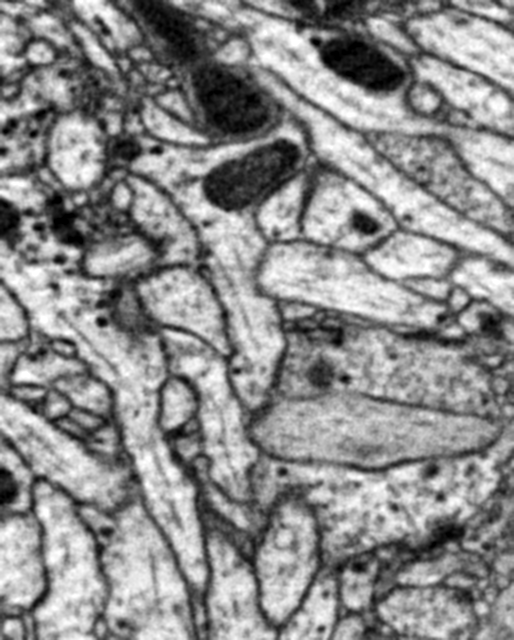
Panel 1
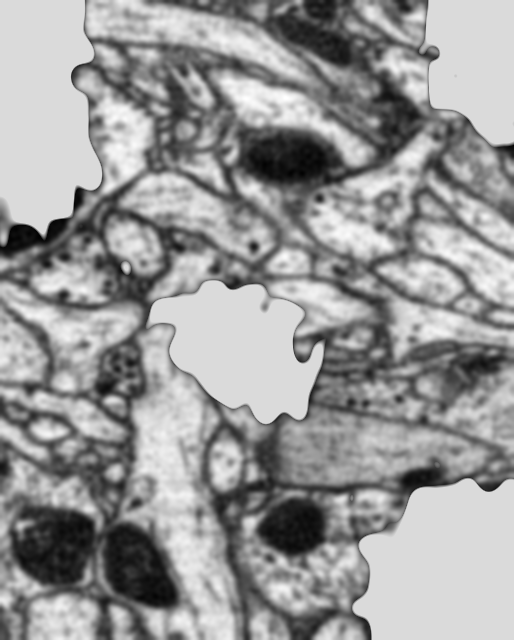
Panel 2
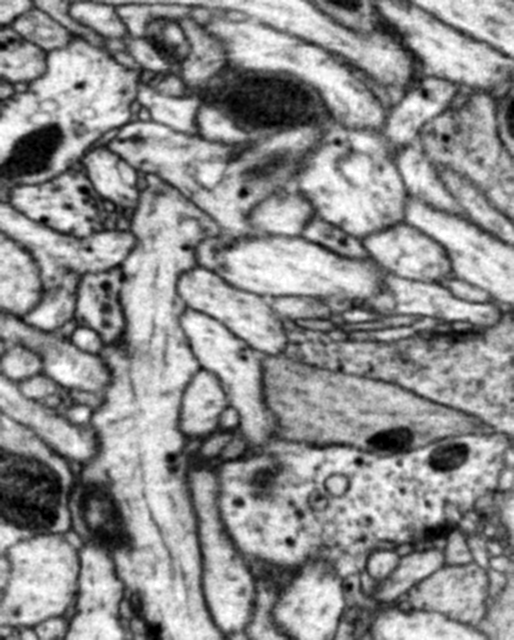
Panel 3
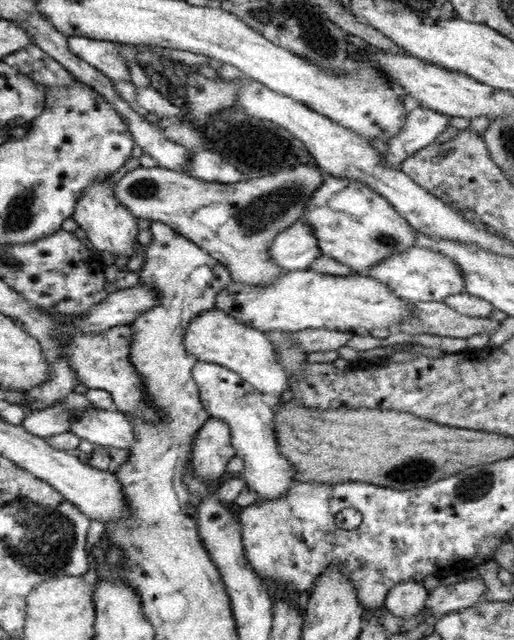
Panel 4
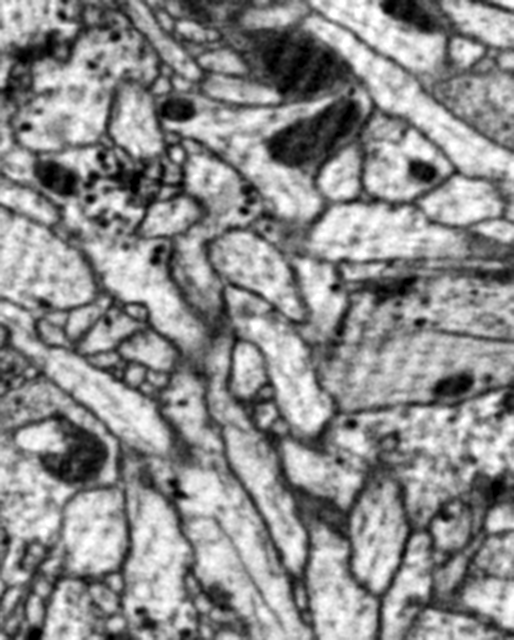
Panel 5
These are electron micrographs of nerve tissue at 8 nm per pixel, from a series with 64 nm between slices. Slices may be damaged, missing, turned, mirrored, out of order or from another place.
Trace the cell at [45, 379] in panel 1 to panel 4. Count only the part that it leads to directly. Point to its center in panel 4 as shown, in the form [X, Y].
[54, 420]

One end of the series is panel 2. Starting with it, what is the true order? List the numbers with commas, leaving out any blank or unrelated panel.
2, 3, 4, 5, 1

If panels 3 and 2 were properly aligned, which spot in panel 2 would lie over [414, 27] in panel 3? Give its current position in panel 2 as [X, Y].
[412, 73]

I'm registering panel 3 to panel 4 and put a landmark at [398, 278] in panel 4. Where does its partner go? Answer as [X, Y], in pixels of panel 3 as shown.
[395, 258]

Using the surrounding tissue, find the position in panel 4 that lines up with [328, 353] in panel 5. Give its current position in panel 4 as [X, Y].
[296, 423]

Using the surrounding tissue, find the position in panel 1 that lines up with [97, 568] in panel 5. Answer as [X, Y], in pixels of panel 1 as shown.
[8, 606]

